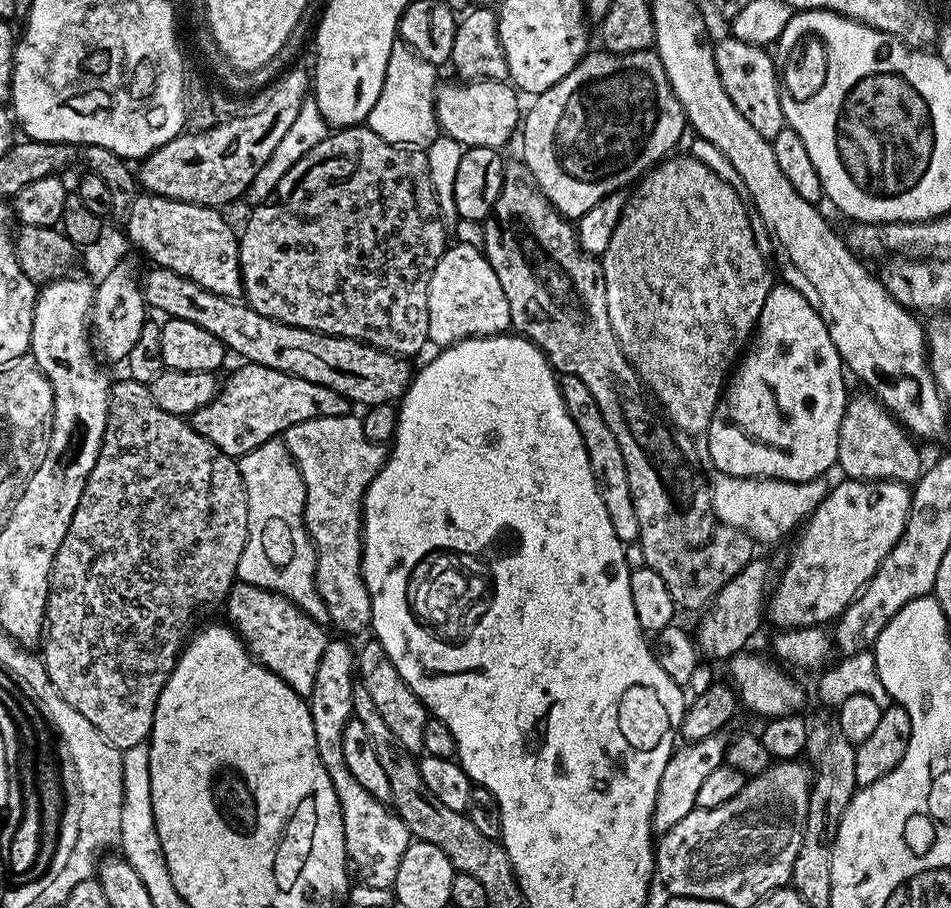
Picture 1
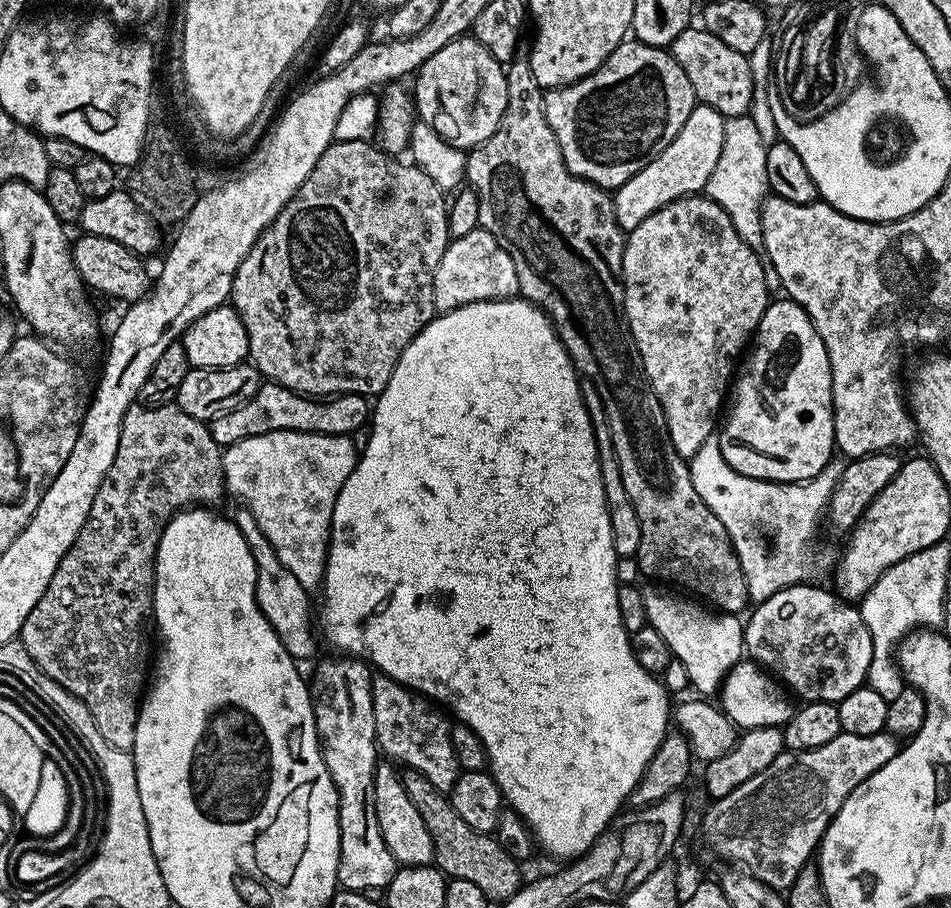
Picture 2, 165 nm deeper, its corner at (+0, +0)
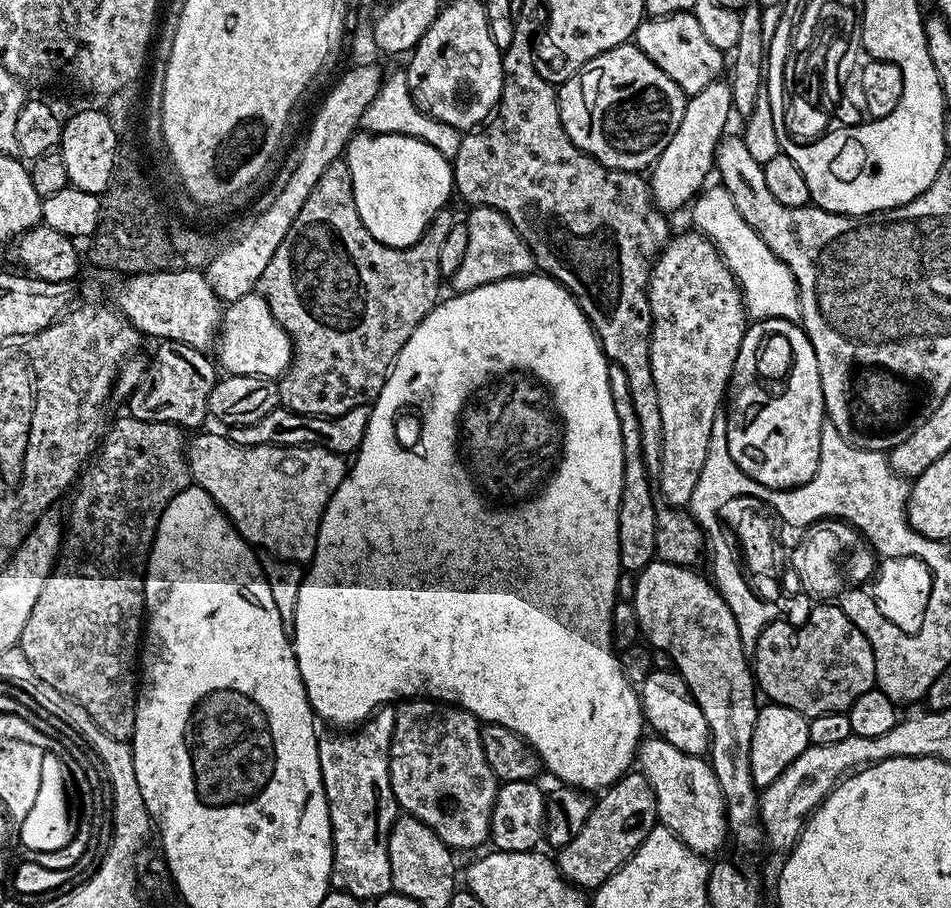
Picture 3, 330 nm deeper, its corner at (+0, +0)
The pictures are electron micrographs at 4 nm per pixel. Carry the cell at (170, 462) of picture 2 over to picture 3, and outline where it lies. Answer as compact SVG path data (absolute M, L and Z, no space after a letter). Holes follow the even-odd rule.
M127 414L121 416L121 420L113 422L112 429L109 430L108 437L104 440L104 445L101 448L99 445L98 451L91 457L87 467L81 471L74 485L74 491L71 493L71 496L73 495L72 505L68 508L68 520L66 516L66 531L60 555L56 558L56 565L52 567L51 574L46 578L46 586L42 586L42 594L38 594L38 602L34 602L34 610L30 610L30 618L26 618L26 626L22 630L18 646L22 654L26 654L30 666L34 666L34 674L38 674L38 678L42 678L46 686L54 686L54 690L78 702L78 706L82 706L82 710L86 710L86 714L90 714L90 718L94 718L96 725L106 734L110 734L110 738L128 742L134 734L134 718L136 717L138 649L142 644L142 617L145 615L144 573L148 571L148 555L152 552L158 522L166 506L170 506L174 494L182 494L182 490L189 488L193 479L192 471L188 469L186 436L177 424L139 420Z

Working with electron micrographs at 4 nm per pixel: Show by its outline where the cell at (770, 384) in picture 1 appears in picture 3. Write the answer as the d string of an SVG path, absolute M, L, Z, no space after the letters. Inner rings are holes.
M757 320L744 330L731 383L736 397L728 412L728 449L730 458L751 480L767 488L791 490L808 484L818 470L820 435L826 423L822 382L814 346L799 323L790 320Z

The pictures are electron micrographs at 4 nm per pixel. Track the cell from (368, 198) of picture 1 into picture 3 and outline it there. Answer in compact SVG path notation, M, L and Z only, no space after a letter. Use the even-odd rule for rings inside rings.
M341 158L330 162L330 166L326 166L322 178L318 178L314 190L310 190L310 198L306 198L302 210L298 210L298 218L294 218L286 238L282 238L278 250L274 250L274 258L270 258L266 270L262 270L262 278L258 285L260 296L266 298L266 306L270 306L270 314L274 314L276 321L288 331L288 337L292 339L292 362L278 380L280 404L283 407L303 416L335 418L346 414L346 410L354 410L354 406L371 405L376 401L382 386L386 386L388 375L392 373L392 365L395 364L398 354L402 354L402 346L406 346L406 342L410 342L410 334L414 334L414 330L418 330L422 318L426 318L426 314L430 314L430 310L436 307L441 299L442 277L438 270L438 257L440 257L442 245L446 243L446 234L450 234L454 223L454 217L450 212L445 210L437 214L417 244L411 244L408 248L391 248L375 240L366 230L362 218L358 218L358 206L354 206L354 186L350 178L347 159Z

